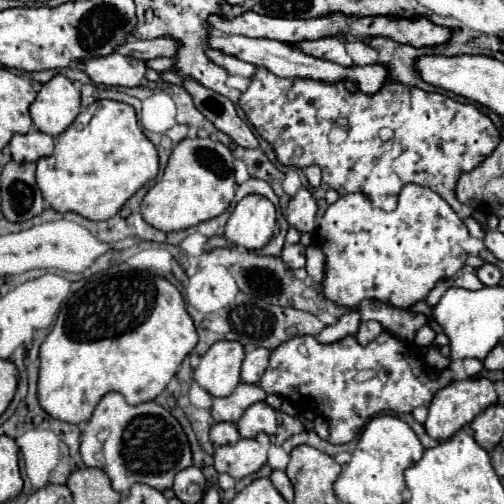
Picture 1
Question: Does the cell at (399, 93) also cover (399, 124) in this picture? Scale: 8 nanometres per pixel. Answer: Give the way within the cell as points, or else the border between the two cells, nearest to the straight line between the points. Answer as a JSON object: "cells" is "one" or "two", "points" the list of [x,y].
{"cells":"one","points":[[406,105]]}

